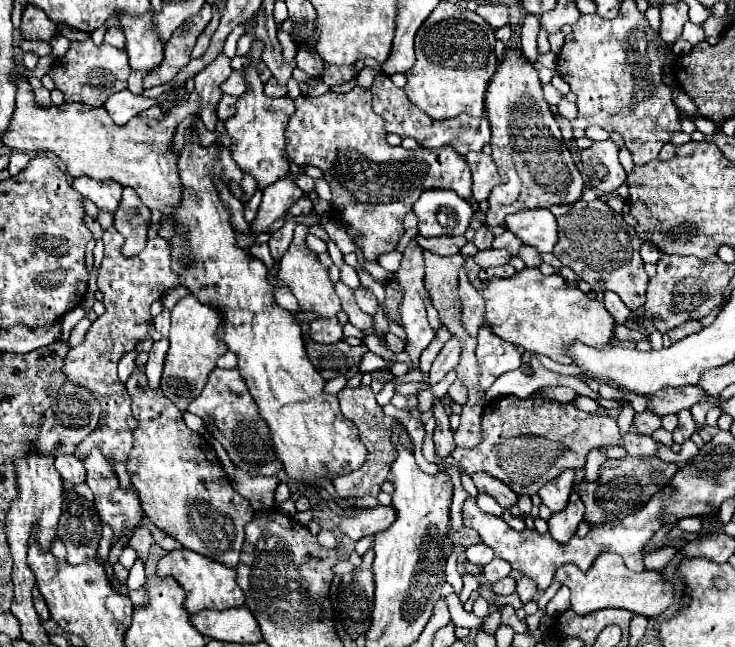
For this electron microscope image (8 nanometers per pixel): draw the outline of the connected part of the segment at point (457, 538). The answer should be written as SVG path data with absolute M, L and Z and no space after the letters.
M463 528L461 532L449 532L449 538L451 538L451 542L453 544L463 544L465 548L467 546L471 546L471 544L477 544L477 542L481 542L479 540L479 534L475 532L475 530L471 530L471 528Z

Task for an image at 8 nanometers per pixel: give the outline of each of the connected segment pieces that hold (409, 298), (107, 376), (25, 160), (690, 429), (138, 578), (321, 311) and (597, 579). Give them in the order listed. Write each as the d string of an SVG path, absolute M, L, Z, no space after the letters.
M417 236L405 248L401 266L395 272L395 280L397 280L399 288L403 290L403 298L401 298L401 304L399 304L399 316L401 316L401 326L407 334L405 352L409 354L413 364L419 364L419 356L431 344L431 340L435 338L435 330L431 328L431 324L427 320L427 300L431 300L431 296L429 296L429 292L425 288L425 282L423 282L423 248L419 248Z
M115 228L105 230L103 234L105 258L97 276L99 290L103 290L105 298L105 314L101 314L85 334L83 344L71 348L63 360L63 374L75 382L77 386L87 388L93 398L101 404L101 422L99 426L75 448L73 456L83 462L93 448L99 448L111 466L127 464L129 452L133 448L133 430L139 426L131 414L131 400L125 386L117 378L117 362L123 354L133 350L137 342L141 342L149 334L153 326L153 318L149 314L151 302L163 298L163 294L181 284L177 272L171 270L171 246L165 238L155 236L149 238L145 250L133 258L125 258L121 254L121 234Z
M13 152L11 154L11 162L9 162L9 172L11 172L11 176L15 176L15 174L19 174L27 164L29 164L29 154L23 154L23 152Z
M683 410L683 412L679 412L677 416L679 416L679 424L677 424L677 428L673 430L673 442L681 444L685 438L689 438L689 436L695 432L697 424L695 424L695 420L693 420L693 416L691 416L689 410Z
M137 558L134 565L129 571L127 579L127 587L130 590L138 590L147 583L147 577L145 573L145 566L141 559Z
M297 224L295 238L279 262L277 278L285 282L285 286L295 294L301 312L315 312L317 318L333 318L341 310L341 302L333 290L333 282L327 276L327 268L317 260L317 254L307 250L305 246L307 232L309 232L307 224Z
M603 552L587 572L581 572L575 564L565 564L555 572L555 582L571 590L571 610L579 616L591 614L603 608L625 608L641 616L659 616L673 604L673 586L659 572L631 572L619 558L619 554Z

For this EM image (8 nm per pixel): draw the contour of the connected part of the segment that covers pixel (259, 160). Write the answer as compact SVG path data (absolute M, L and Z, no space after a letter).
M261 40L253 42L247 54L249 66L245 68L245 82L249 84L249 88L243 96L237 98L235 114L229 120L225 120L225 128L233 140L231 156L243 172L249 172L257 178L259 190L263 190L265 186L273 184L289 172L289 162L285 158L285 128L295 110L291 98L269 98L263 94L263 82L257 74L257 64L261 62L263 48L265 44Z

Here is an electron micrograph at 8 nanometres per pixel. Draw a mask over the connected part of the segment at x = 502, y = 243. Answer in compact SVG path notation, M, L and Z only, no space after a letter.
M505 230L505 232L499 234L499 236L495 236L495 240L493 240L493 248L505 248L505 250L509 250L513 256L517 256L519 246L521 246L521 240L519 240L513 232L509 232L509 230Z

